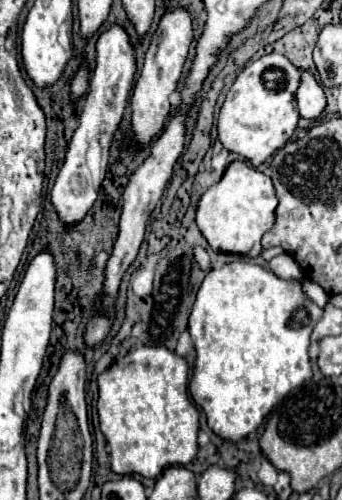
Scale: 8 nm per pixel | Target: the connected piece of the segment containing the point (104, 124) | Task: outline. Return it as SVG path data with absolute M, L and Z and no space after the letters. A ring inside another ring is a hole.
M113 26L105 30L97 40L97 58L95 58L95 70L91 76L91 88L85 98L83 112L79 116L79 126L71 138L69 150L65 154L65 162L55 178L53 190L51 190L51 202L55 206L55 212L59 220L65 224L65 228L77 226L91 206L97 200L101 182L107 172L107 158L109 158L109 146L113 140L113 134L123 118L127 96L133 86L135 76L135 56L133 46L125 34L123 28ZM105 164L105 170L103 170Z

